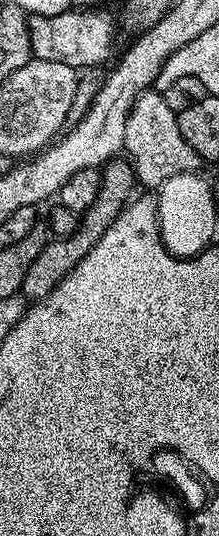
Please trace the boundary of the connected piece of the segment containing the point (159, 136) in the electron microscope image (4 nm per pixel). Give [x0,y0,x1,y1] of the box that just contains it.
[123,89,201,189]

